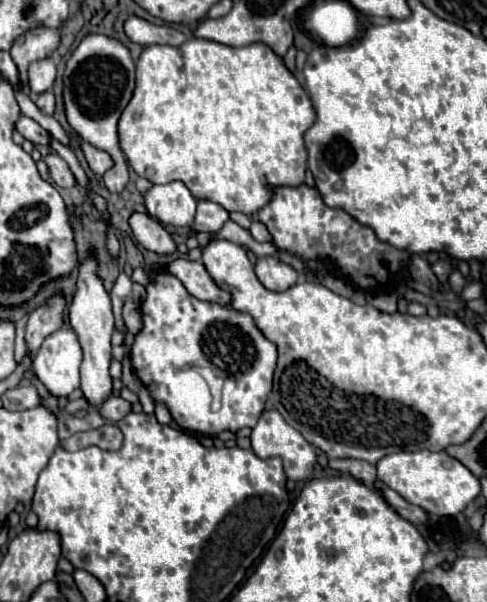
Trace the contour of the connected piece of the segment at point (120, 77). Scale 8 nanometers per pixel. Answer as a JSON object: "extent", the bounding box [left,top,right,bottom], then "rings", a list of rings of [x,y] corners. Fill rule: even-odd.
{"extent":[65,35,135,193],"rings":[[[89,35],[85,37],[71,59],[67,61],[65,69],[65,111],[69,125],[79,133],[79,137],[97,149],[107,151],[115,167],[109,169],[103,179],[109,191],[119,193],[129,183],[129,169],[125,163],[125,157],[119,149],[119,137],[117,137],[117,121],[131,99],[133,87],[135,87],[135,63],[131,59],[131,53],[125,45],[121,45],[117,39],[105,37],[105,35]],[[99,111],[99,113],[91,113]]]}

